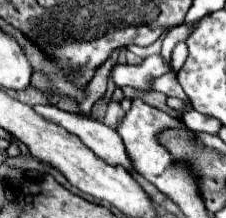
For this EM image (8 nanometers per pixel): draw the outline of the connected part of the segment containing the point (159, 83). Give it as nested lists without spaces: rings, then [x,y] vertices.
[[[167,72],[167,74],[159,76],[159,78],[153,78],[151,86],[153,86],[153,90],[159,90],[159,92],[163,92],[167,96],[177,96],[179,100],[183,100],[183,102],[187,100],[189,102],[187,94],[181,90],[181,86],[177,82],[177,74],[175,72]]]

